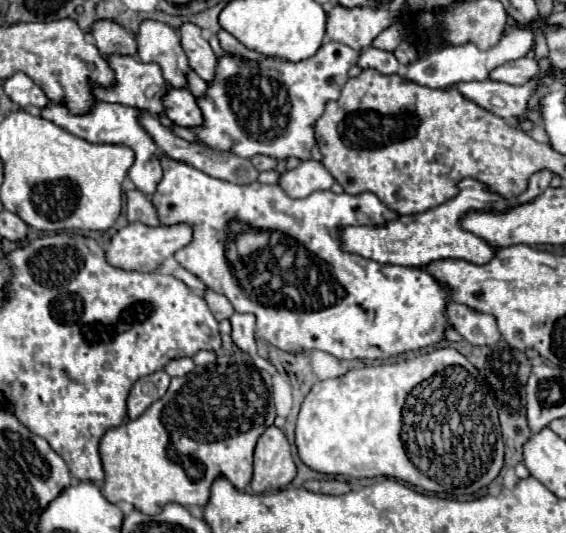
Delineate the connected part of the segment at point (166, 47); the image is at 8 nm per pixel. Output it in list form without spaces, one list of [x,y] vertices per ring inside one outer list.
[[[144,21],[140,25],[136,41],[140,61],[158,63],[162,67],[164,79],[174,89],[188,87],[188,73],[192,69],[188,65],[188,57],[182,49],[180,35],[176,29],[158,21]]]

